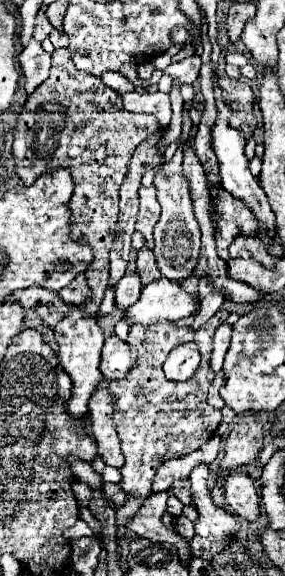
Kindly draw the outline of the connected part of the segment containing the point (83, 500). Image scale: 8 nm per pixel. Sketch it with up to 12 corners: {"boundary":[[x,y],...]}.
{"boundary":[[79,479],[72,482],[78,502],[88,507],[92,497],[90,486]]}

